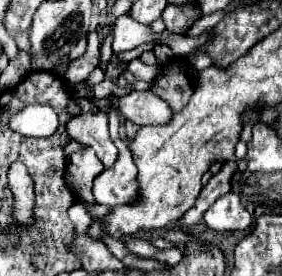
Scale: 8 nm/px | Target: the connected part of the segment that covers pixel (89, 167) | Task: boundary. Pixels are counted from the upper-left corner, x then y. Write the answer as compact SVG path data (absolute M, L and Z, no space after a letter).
M83 145L81 151L75 151L67 157L67 173L65 173L65 181L71 187L71 191L75 195L79 195L81 199L93 203L93 195L91 195L91 183L93 179L103 171L103 163L95 157L95 151L91 149L91 145Z

